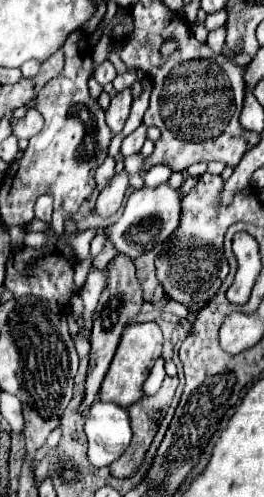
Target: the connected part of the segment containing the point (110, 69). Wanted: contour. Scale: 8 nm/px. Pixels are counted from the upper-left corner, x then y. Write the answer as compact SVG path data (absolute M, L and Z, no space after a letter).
M103 61L97 69L95 69L95 79L97 79L97 83L99 85L107 85L107 83L111 83L113 79L115 79L115 67L111 65L111 61Z

